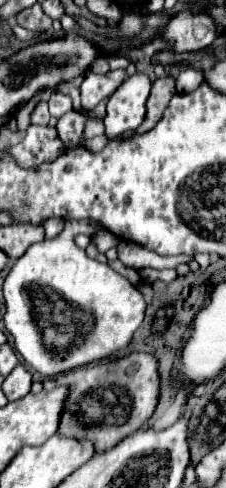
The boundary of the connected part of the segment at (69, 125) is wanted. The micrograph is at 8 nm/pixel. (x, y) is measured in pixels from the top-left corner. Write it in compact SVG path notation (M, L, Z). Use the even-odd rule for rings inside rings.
M73 110L59 118L59 122L57 122L57 134L59 134L61 142L67 148L81 144L85 122L87 122L87 118L83 114L79 114L79 112L73 112Z

